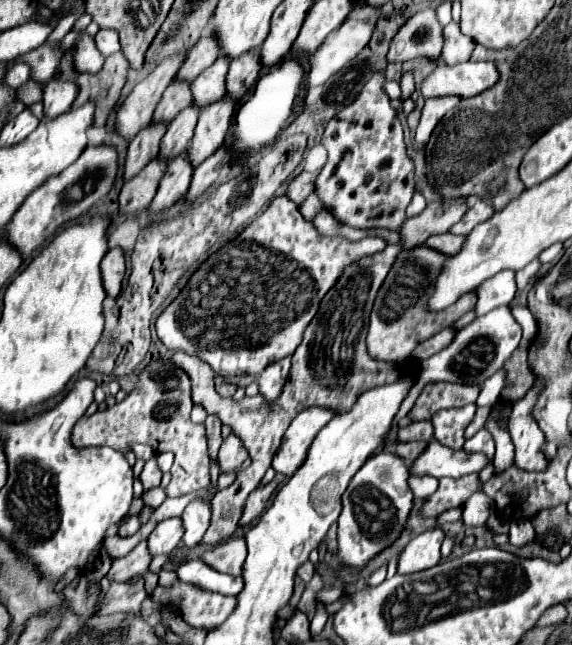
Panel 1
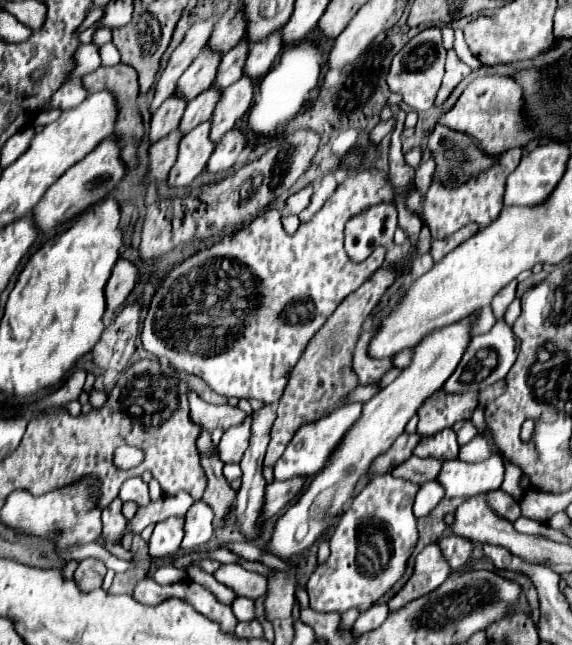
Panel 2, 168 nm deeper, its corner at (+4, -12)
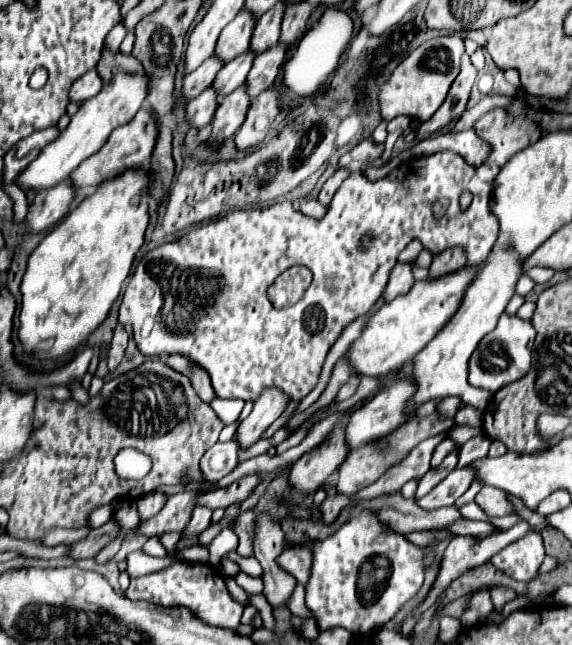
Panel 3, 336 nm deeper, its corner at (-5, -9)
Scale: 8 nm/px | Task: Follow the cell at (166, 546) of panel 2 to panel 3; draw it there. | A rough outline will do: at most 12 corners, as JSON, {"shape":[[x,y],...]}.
{"shape":[[195,507],[183,535],[199,535],[211,525],[211,509]]}

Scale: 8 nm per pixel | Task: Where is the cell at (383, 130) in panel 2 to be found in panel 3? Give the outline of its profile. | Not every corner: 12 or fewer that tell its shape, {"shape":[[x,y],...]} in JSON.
{"shape":[[363,139],[339,159],[337,167],[364,169],[385,151]]}

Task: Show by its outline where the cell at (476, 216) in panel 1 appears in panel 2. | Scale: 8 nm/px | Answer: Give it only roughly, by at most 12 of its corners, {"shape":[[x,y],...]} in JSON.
{"shape":[[468,224],[450,238],[432,240],[432,258],[440,262],[450,250],[474,236],[478,224]]}

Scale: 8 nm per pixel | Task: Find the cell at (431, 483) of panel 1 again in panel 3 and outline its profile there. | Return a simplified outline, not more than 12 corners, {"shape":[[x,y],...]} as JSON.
{"shape":[[473,467],[455,469],[415,503],[421,509],[455,505],[473,483]]}

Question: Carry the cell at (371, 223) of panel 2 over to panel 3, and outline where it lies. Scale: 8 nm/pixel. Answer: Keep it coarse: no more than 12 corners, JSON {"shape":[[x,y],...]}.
{"shape":[[397,263],[385,301],[407,293],[415,279],[409,263]]}

